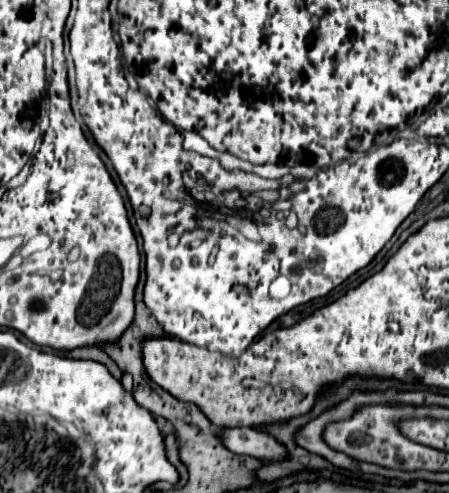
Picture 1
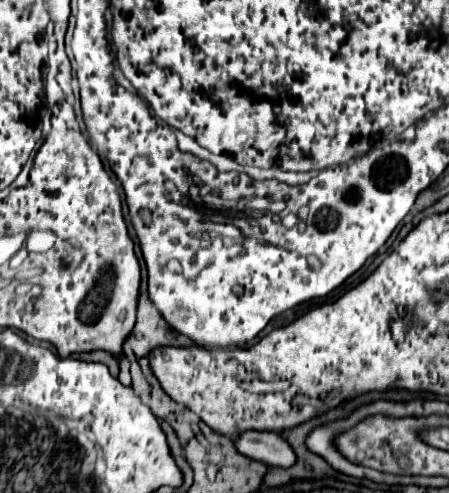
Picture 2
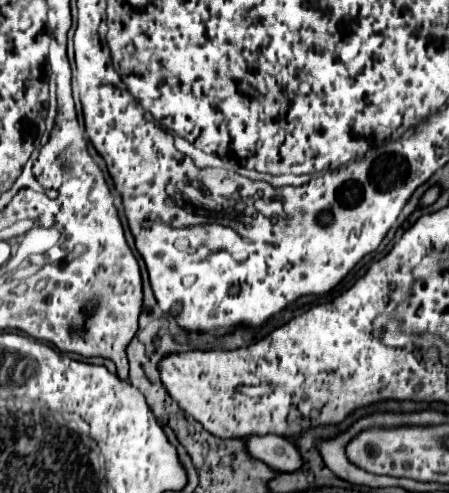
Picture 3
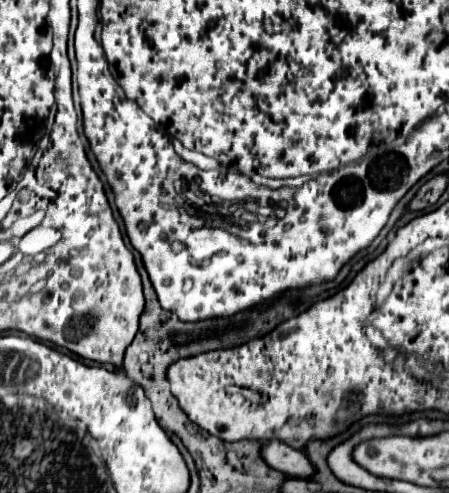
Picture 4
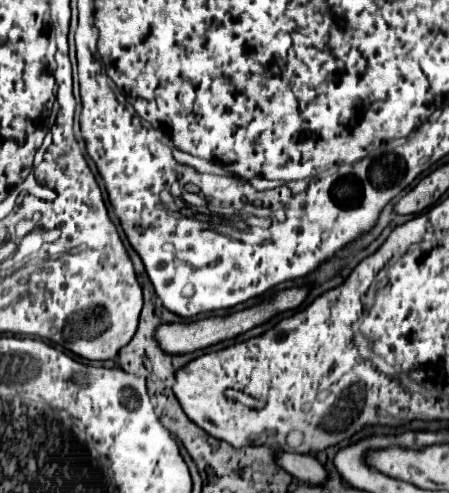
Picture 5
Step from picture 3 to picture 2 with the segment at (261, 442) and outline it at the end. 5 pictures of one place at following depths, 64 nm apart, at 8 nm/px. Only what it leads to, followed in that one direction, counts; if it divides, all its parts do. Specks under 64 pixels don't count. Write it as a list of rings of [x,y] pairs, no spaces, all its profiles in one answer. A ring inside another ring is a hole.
[[[258,430],[240,432],[234,438],[234,446],[240,454],[252,460],[260,460],[268,466],[288,468],[296,460],[288,442],[282,440],[282,436],[276,432],[258,432]]]

